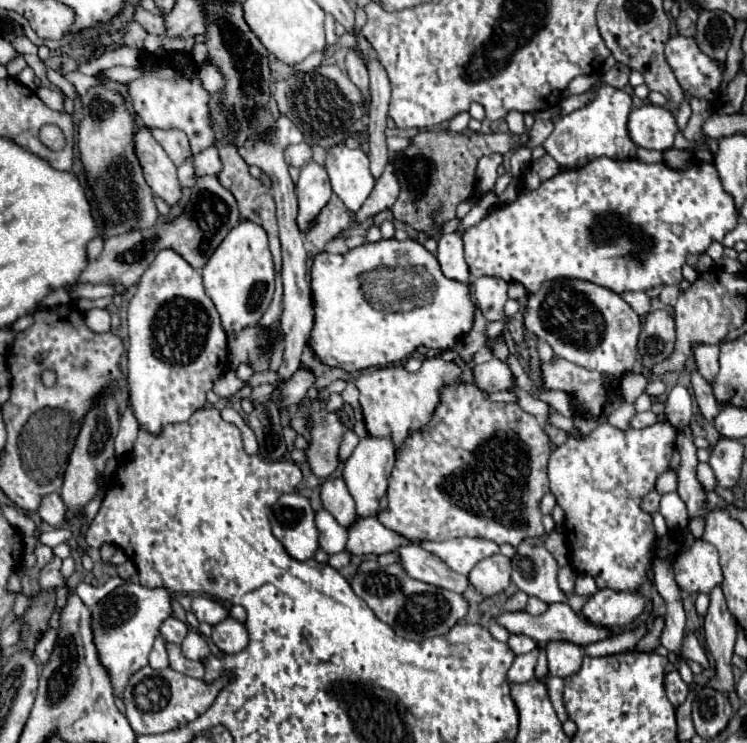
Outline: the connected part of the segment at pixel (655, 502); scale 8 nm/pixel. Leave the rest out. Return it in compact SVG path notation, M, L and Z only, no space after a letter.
M649 491L649 493L643 497L643 501L641 501L641 509L643 509L645 513L657 511L657 509L659 509L659 499L661 499L661 495L659 495L657 491Z

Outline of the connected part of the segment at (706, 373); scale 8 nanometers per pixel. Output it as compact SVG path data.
M699 343L695 349L695 363L697 363L697 369L699 373L711 381L717 371L719 371L719 345L705 345L705 343Z

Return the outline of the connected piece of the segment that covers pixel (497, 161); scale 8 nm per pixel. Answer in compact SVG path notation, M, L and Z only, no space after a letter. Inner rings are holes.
M494 153L483 156L477 165L476 170L476 188L481 194L487 193L493 189L498 178L497 169L503 162L503 156L500 153Z

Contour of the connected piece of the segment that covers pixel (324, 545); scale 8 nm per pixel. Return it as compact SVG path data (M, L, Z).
M325 509L317 511L315 525L319 529L319 545L321 545L321 549L325 549L329 555L345 551L347 529L341 527L331 513L327 513Z

